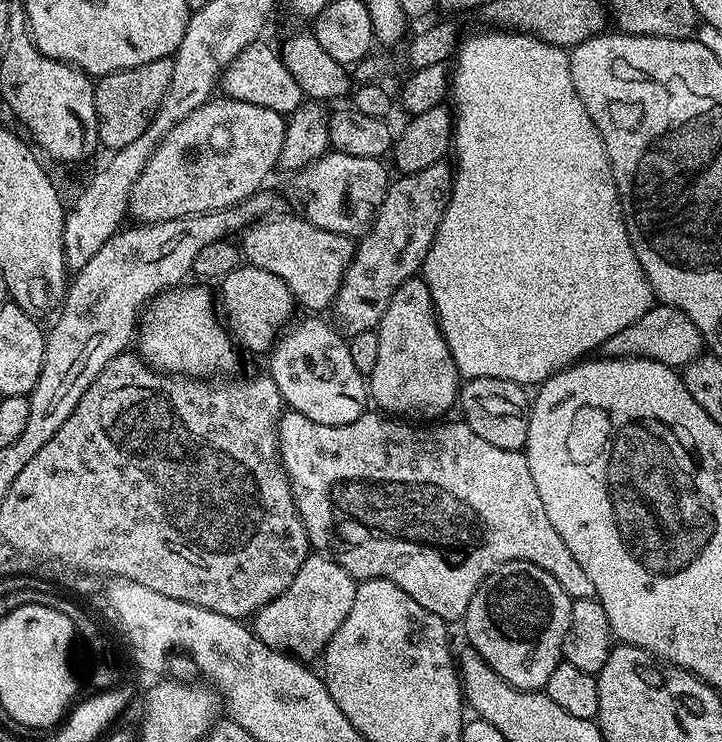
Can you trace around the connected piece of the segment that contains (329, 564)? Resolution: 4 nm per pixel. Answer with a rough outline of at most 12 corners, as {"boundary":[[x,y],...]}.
{"boundary":[[310,554],[251,617],[266,646],[301,662],[323,653],[357,581]]}

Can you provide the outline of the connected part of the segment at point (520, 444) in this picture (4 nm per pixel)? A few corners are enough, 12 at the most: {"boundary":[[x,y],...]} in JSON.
{"boundary":[[474,378],[459,387],[464,422],[521,451],[530,398],[523,385]]}

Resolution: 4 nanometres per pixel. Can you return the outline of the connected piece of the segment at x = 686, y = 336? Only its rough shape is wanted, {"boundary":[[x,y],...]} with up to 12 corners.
{"boundary":[[657,303],[606,338],[608,358],[682,370],[705,351],[698,326]]}

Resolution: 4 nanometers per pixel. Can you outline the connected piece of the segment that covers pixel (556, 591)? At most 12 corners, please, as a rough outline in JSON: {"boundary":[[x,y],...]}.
{"boundary":[[507,560],[476,587],[467,643],[510,686],[547,689],[572,601]]}

